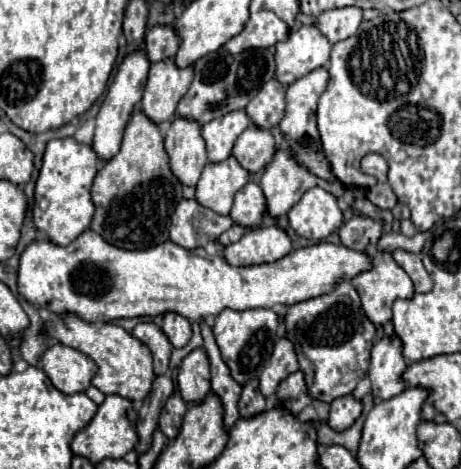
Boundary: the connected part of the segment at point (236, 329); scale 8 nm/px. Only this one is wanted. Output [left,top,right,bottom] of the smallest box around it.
[212,308,284,386]

